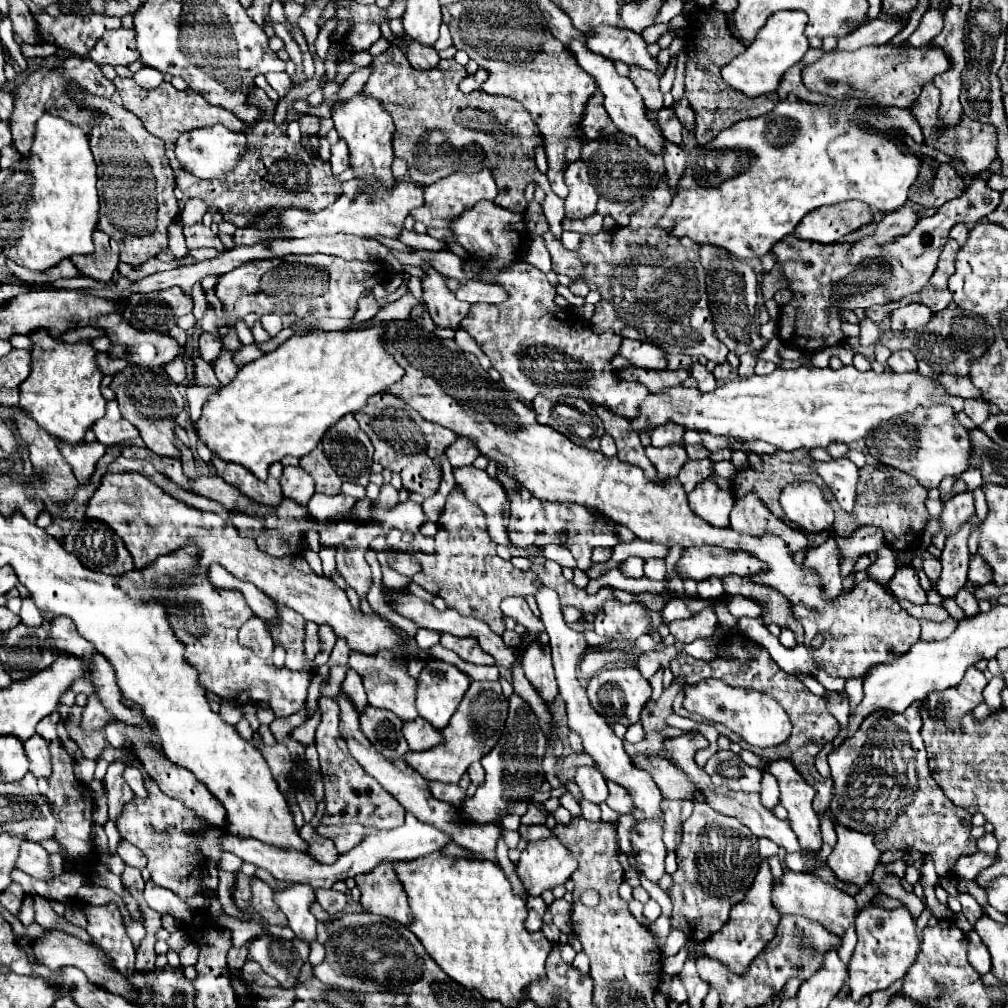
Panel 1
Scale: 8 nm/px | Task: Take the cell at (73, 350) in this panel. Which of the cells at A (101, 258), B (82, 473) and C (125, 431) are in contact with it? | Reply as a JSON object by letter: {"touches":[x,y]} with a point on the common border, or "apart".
{"A":"apart","B":{"touches":[69,443]},"C":{"touches":[101,417]}}

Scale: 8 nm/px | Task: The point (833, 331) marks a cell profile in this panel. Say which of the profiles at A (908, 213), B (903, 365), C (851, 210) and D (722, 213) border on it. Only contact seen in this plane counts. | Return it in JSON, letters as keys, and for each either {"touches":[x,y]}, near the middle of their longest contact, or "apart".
{"A":{"touches":[896,236]},"B":"apart","C":{"touches":[814,240]},"D":{"touches":[779,240]}}

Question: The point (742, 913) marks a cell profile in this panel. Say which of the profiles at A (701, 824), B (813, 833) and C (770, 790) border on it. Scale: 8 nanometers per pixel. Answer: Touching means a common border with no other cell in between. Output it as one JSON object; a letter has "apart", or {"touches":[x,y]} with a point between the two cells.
{"A":{"touches":[735,904]},"B":"apart","C":"apart"}

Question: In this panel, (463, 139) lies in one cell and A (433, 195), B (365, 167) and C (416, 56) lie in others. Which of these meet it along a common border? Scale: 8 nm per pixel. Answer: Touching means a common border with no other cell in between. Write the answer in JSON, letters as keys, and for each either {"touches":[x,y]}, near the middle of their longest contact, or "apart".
{"A":{"touches":[469,171]},"B":{"touches":[389,114]},"C":{"touches":[420,68]}}

